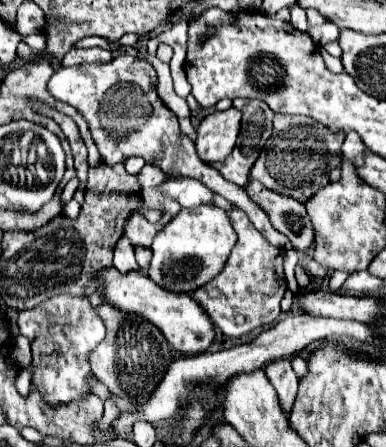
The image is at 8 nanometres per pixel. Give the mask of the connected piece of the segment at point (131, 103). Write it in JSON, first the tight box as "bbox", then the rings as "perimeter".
{"bbox":[48,54,292,250],"perimeter":[[[120,54],[106,64],[98,62],[58,68],[48,82],[48,90],[56,100],[70,104],[84,114],[84,118],[90,122],[92,138],[106,164],[124,162],[130,156],[142,156],[148,164],[158,166],[166,176],[186,176],[200,180],[210,190],[216,190],[228,202],[244,210],[268,242],[276,244],[278,248],[286,246],[286,250],[290,250],[292,244],[284,234],[278,234],[272,224],[268,224],[268,216],[264,216],[264,210],[252,204],[252,200],[248,200],[246,192],[240,186],[224,180],[220,172],[198,158],[192,140],[186,140],[186,136],[180,132],[176,114],[166,108],[164,102],[158,98],[156,84],[158,76],[152,64],[144,62],[138,56]]]}

